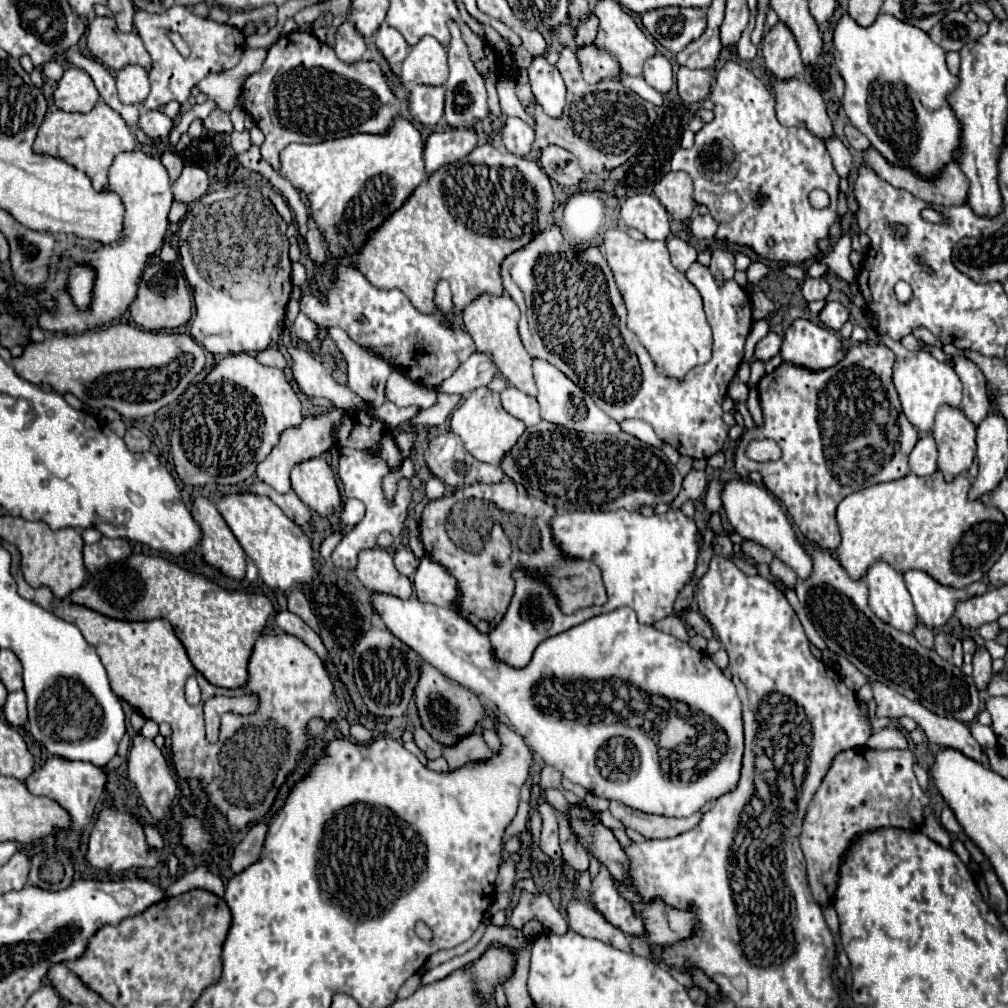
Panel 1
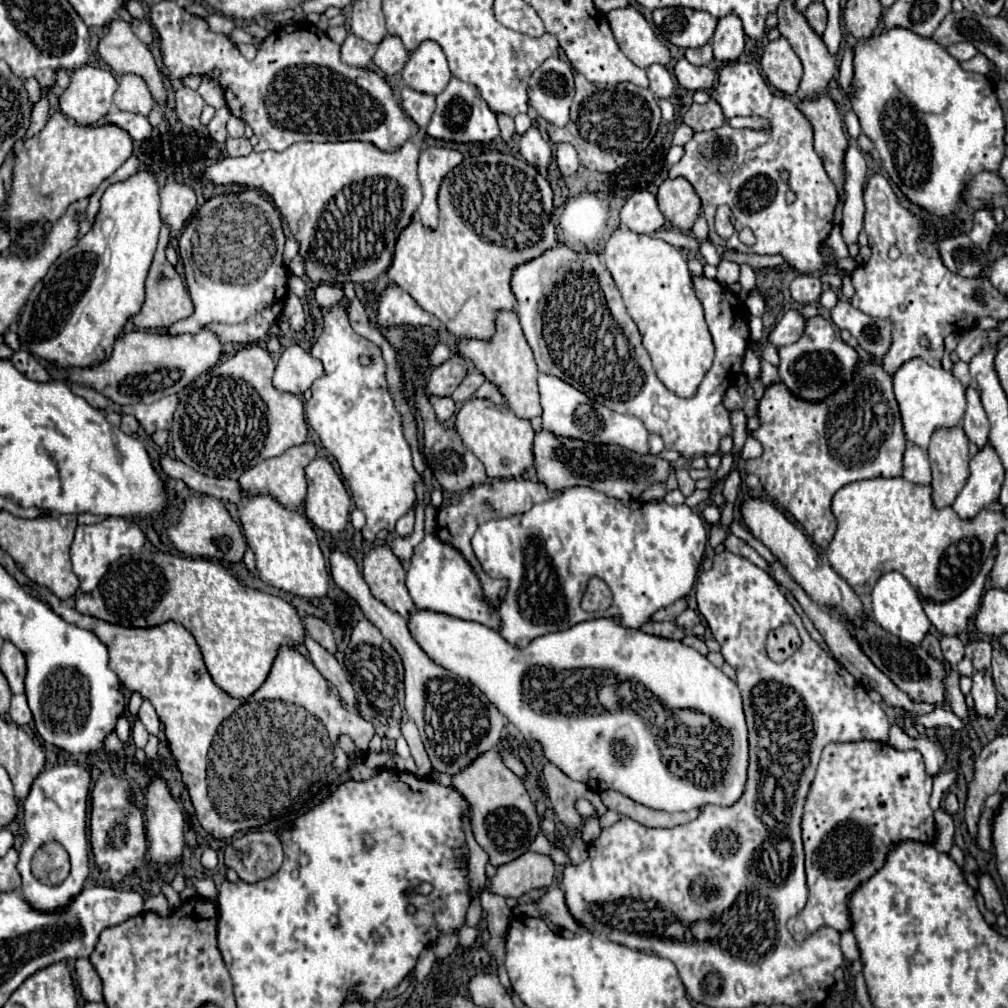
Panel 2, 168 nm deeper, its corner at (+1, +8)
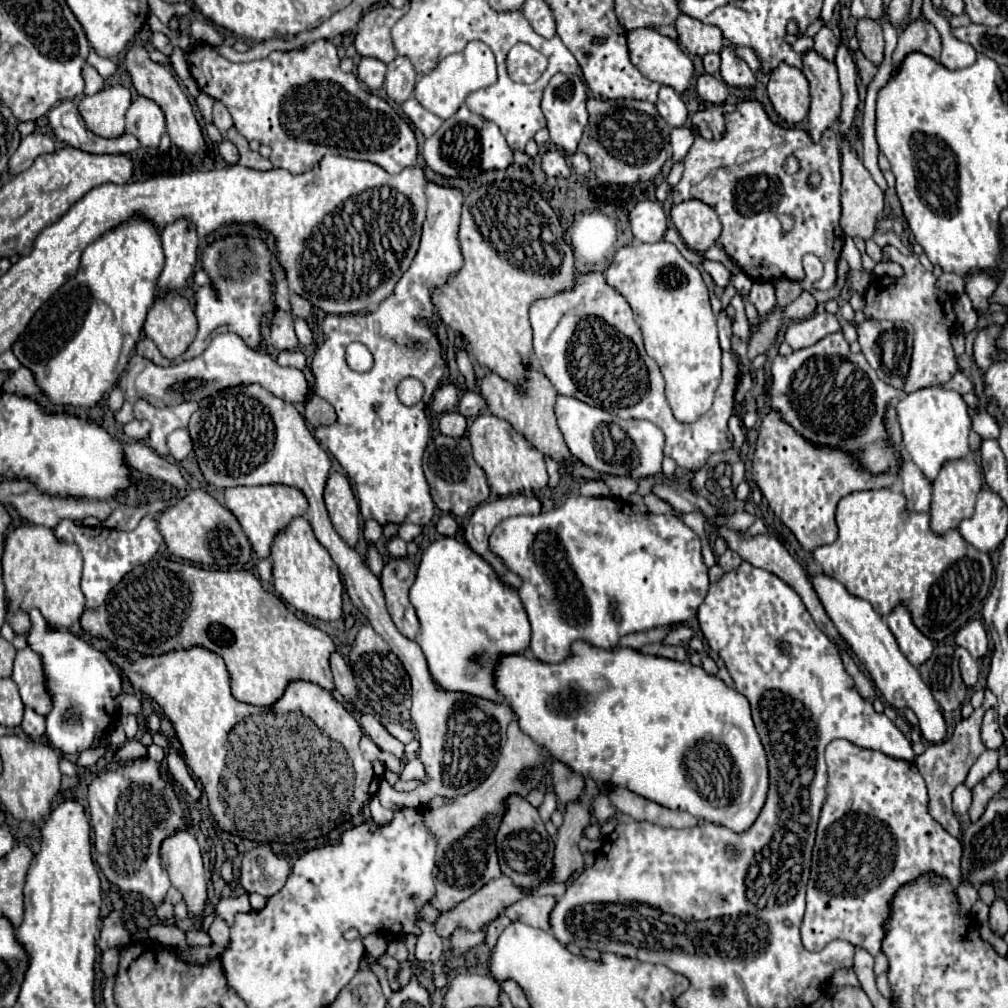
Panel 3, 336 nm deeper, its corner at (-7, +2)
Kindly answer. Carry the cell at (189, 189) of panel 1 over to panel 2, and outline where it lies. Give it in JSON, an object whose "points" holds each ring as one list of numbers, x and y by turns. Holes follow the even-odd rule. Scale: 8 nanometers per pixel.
{"points":[[168,182,160,190,160,200,162,200,160,204,162,224,168,226,172,240,182,232,186,222,192,218,196,210,196,192,186,184]]}

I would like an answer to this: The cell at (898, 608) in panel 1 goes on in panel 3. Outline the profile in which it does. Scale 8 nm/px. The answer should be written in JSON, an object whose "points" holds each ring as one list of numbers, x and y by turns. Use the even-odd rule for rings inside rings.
{"points":[[900,602,886,616,886,624,888,624,890,632,896,636,896,642,900,646,900,650,904,652,904,656,914,666,920,666,930,658,930,654,934,650,934,642,916,628,906,602]]}

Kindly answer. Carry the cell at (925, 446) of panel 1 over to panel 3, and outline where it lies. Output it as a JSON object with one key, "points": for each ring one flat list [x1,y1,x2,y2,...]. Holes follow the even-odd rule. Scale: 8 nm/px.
{"points":[[912,460,904,462,904,466,900,470,900,480,904,484,904,496,908,500,908,510,910,512,928,512,934,486]]}

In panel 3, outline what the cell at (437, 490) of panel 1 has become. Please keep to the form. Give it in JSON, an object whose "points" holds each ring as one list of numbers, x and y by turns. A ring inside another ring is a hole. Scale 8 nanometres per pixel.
{"points":[[442,514,438,524,436,524,436,530,442,534,442,536,456,536,458,534,458,522,452,514]]}

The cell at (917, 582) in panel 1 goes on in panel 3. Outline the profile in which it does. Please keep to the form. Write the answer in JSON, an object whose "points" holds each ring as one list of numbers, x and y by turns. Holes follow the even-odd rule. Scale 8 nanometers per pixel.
{"points":[[968,620,954,636,954,642,966,648,974,658,982,658,988,652,988,634,980,620]]}

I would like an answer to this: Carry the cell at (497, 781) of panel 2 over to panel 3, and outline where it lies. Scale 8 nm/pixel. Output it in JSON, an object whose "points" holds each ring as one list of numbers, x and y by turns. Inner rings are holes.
{"points":[[510,794,506,800,506,812,496,832,496,850,502,874,510,876,518,886,536,888,542,880,546,880,552,868,552,852,554,846,550,844,550,836,544,828,544,822,538,816,538,810,522,796]]}

